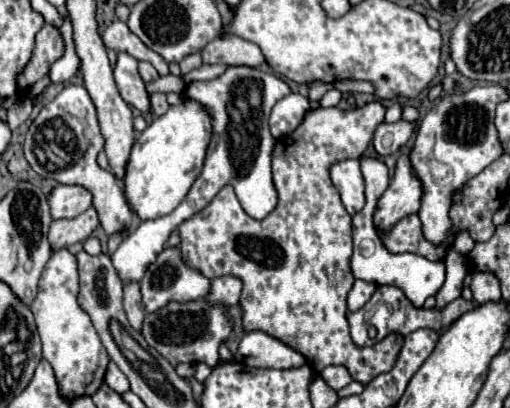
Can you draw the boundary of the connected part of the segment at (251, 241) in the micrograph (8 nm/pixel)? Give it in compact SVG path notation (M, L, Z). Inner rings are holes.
M380 100L370 102L362 108L318 108L310 110L304 122L286 138L278 140L274 154L272 154L272 174L274 184L278 190L278 206L276 210L262 222L248 218L244 214L232 186L224 186L216 198L194 218L184 222L178 228L180 234L180 252L192 270L198 270L206 278L218 276L236 276L242 280L242 328L244 332L262 330L284 344L292 346L300 354L306 356L308 364L314 370L324 370L330 364L346 366L350 376L366 386L378 374L392 370L402 344L404 336L394 332L388 334L382 342L368 348L354 346L350 338L350 328L346 322L346 294L354 284L354 276L350 270L350 256L352 256L352 218L340 202L340 196L330 180L330 166L340 160L360 158L368 148L374 130L378 126L378 116L384 116L386 108Z

